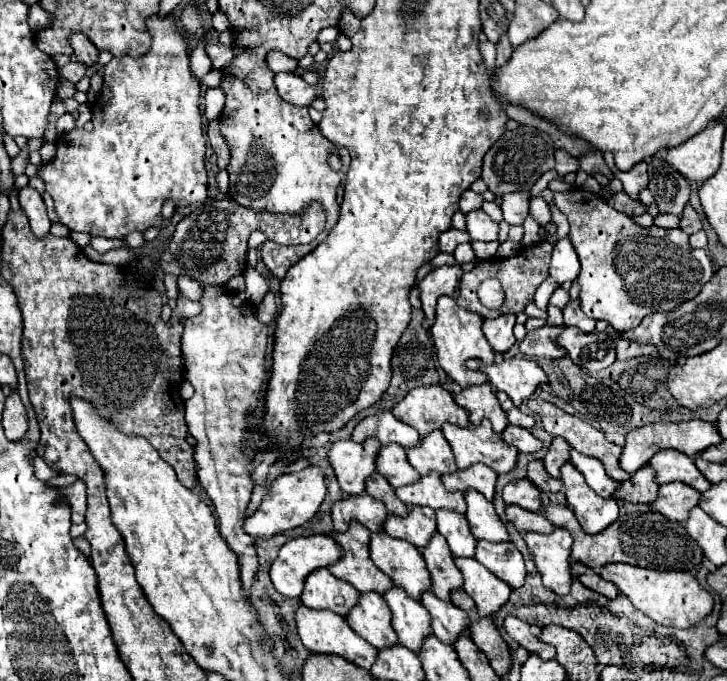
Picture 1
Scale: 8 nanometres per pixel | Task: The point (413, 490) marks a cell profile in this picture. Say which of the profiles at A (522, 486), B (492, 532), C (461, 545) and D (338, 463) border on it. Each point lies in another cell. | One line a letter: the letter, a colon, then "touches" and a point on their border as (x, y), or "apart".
A: apart
B: touches (465, 502)
C: touches (451, 509)
D: apart

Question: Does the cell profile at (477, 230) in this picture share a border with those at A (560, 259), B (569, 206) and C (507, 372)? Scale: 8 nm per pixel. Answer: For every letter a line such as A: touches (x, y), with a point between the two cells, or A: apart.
A: apart
B: apart
C: apart

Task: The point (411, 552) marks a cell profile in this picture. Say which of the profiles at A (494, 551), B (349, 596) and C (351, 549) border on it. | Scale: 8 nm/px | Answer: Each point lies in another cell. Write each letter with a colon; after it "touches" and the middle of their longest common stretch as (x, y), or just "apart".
A: apart
B: apart
C: touches (376, 564)

